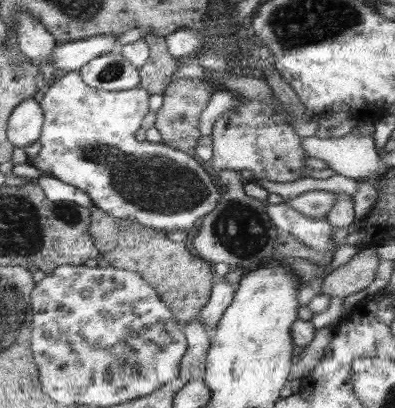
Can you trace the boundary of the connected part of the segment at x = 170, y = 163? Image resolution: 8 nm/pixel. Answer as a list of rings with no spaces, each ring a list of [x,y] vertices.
[[[78,72],[62,73],[46,86],[45,95],[41,100],[41,105],[45,113],[43,133],[39,139],[42,148],[36,157],[34,157],[32,163],[47,176],[52,176],[60,180],[62,183],[74,186],[81,192],[88,194],[91,205],[100,209],[104,213],[109,214],[109,217],[129,220],[138,223],[139,225],[147,226],[151,229],[160,230],[165,233],[187,231],[187,229],[190,229],[200,217],[204,218],[208,213],[213,212],[213,210],[217,208],[218,200],[221,199],[218,189],[216,189],[216,185],[212,183],[212,179],[206,175],[206,171],[204,171],[204,169],[192,159],[190,154],[184,153],[182,150],[176,151],[173,147],[162,143],[138,143],[138,141],[134,139],[134,133],[138,131],[142,117],[148,113],[148,92],[138,87],[138,85],[132,87],[132,89],[126,89],[126,91],[104,91],[102,89],[88,87],[80,79],[80,74],[78,74]]]

